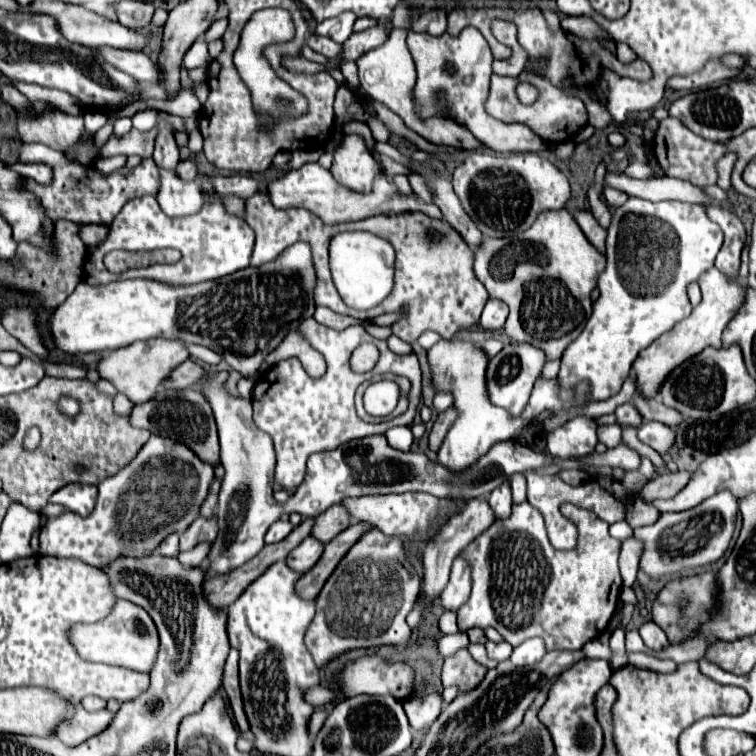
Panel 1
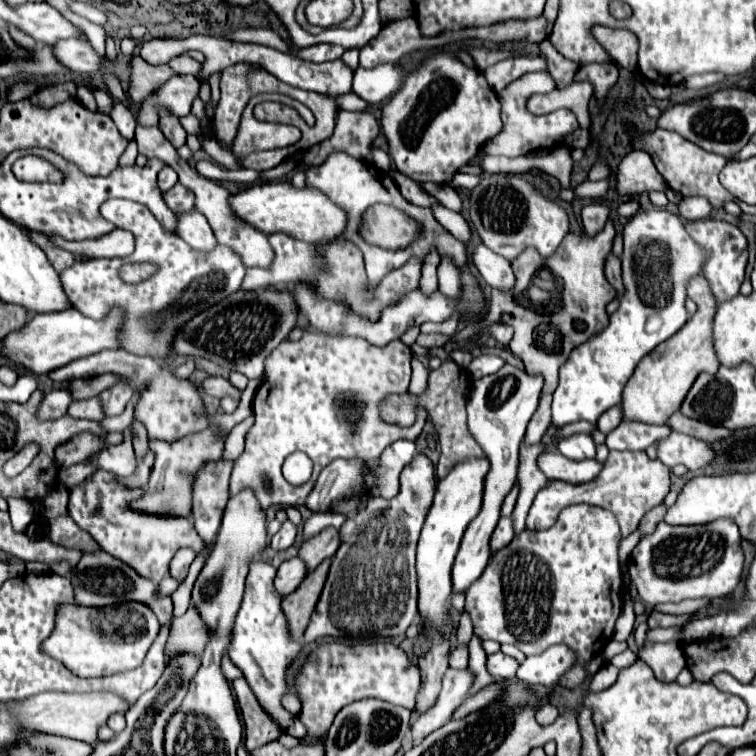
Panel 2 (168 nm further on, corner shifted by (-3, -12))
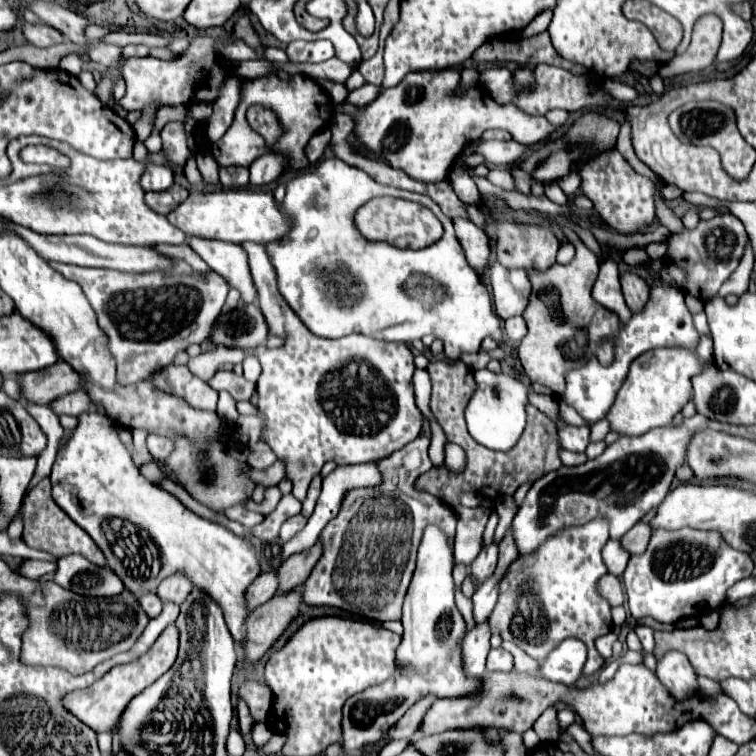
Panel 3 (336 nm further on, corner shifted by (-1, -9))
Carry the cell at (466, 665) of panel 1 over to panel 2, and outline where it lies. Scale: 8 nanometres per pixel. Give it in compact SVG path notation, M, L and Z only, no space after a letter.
M465 644L453 646L453 650L451 650L451 654L449 654L449 666L451 666L451 668L467 668L467 660L469 660L467 646L465 646Z

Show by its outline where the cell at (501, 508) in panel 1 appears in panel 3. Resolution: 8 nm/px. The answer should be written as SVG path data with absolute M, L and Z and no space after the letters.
M495 541L491 545L483 547L479 557L471 563L471 575L477 577L477 581L489 579L497 567L497 555L499 555L499 547Z

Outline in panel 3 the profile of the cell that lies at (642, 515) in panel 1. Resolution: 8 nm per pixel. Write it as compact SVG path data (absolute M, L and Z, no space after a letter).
M609 539L607 545L603 547L603 561L605 561L607 569L609 569L613 575L617 575L617 577L621 577L621 573L625 571L625 565L627 565L629 557L631 557L631 555L629 555L625 549L621 549L619 541Z

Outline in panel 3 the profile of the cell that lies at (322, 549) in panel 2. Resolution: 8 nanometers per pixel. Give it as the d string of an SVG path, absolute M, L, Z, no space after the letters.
M317 541L311 549L303 551L303 553L295 553L289 559L285 559L283 565L277 571L279 589L281 591L291 591L293 587L305 583L309 573L313 571L317 561L321 559L321 553L323 553L323 547L321 547L321 541Z

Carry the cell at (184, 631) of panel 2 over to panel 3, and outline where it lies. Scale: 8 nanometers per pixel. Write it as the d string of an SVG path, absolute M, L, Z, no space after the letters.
M169 625L159 635L159 639L153 643L153 647L145 653L145 657L141 657L141 659L137 659L133 663L127 663L127 665L113 667L105 677L101 677L99 681L95 681L91 687L85 687L85 689L77 689L73 693L67 693L63 697L65 709L69 709L69 713L73 713L73 717L77 717L85 725L89 725L95 733L111 731L117 725L117 721L121 719L121 715L123 715L125 707L129 705L129 701L133 697L137 697L139 693L143 693L163 673L167 673L169 667L173 667L173 663L177 659L177 649L179 649L177 625Z

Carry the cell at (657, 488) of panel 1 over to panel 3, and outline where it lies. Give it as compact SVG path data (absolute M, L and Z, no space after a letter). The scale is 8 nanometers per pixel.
M639 521L637 525L633 525L633 529L629 529L623 537L621 537L621 545L629 551L629 553L643 553L647 549L651 537L651 525Z

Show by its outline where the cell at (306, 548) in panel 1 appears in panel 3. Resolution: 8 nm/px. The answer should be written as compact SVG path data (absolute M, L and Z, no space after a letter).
M265 571L261 573L253 583L251 587L247 589L247 601L249 601L249 607L255 609L259 607L261 603L269 601L279 589L279 581L277 581L277 571Z

